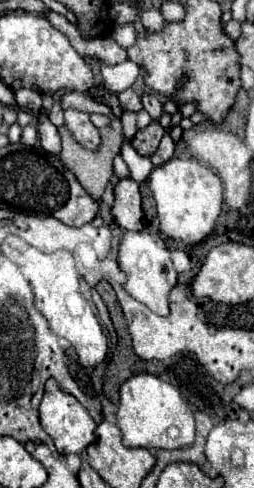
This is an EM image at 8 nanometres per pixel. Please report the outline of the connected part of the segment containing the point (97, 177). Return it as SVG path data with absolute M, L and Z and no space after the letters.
M112 118L108 126L100 128L100 136L102 136L102 144L98 150L88 150L84 146L80 146L74 136L70 134L70 130L66 126L60 126L60 136L62 136L62 152L60 152L60 160L64 160L64 164L76 174L76 178L80 180L80 184L86 188L86 192L94 198L100 200L104 188L108 186L108 182L114 176L114 168L112 168L112 160L114 156L120 152L120 144L124 142L124 134L122 134L122 124L118 118Z

